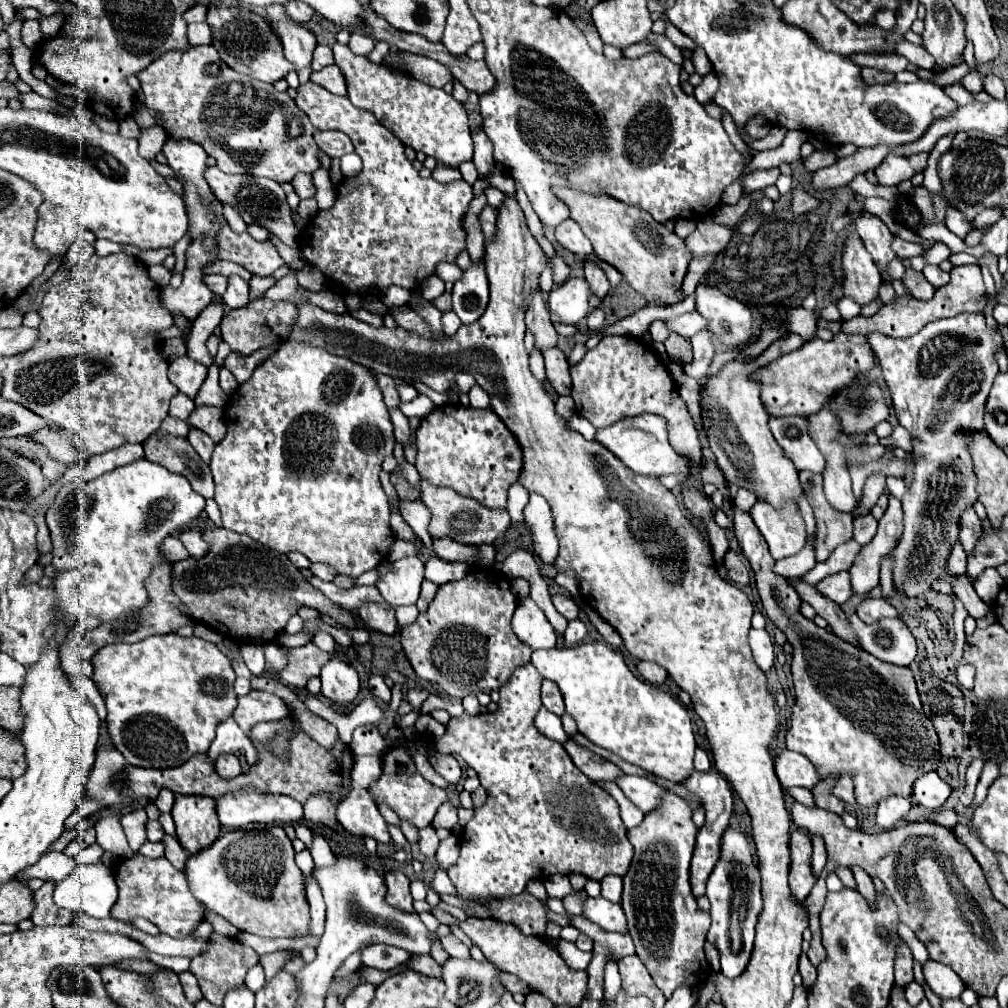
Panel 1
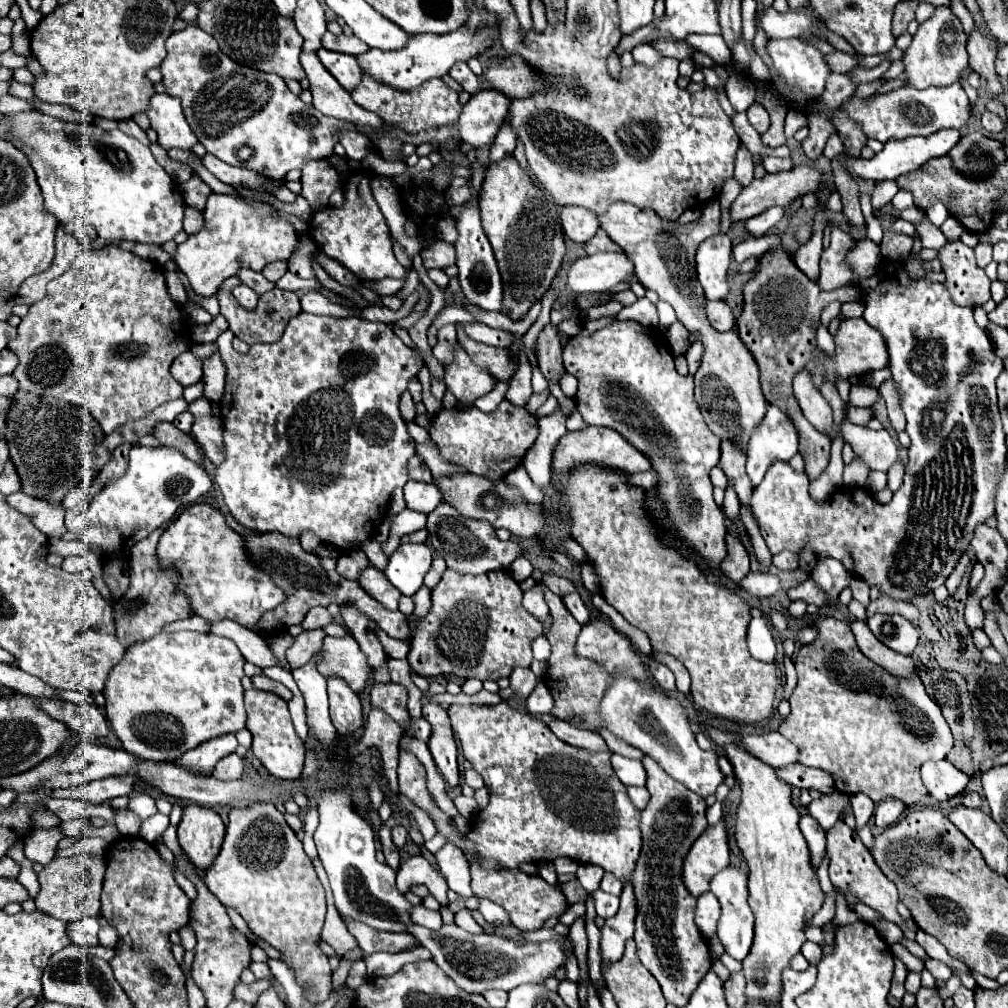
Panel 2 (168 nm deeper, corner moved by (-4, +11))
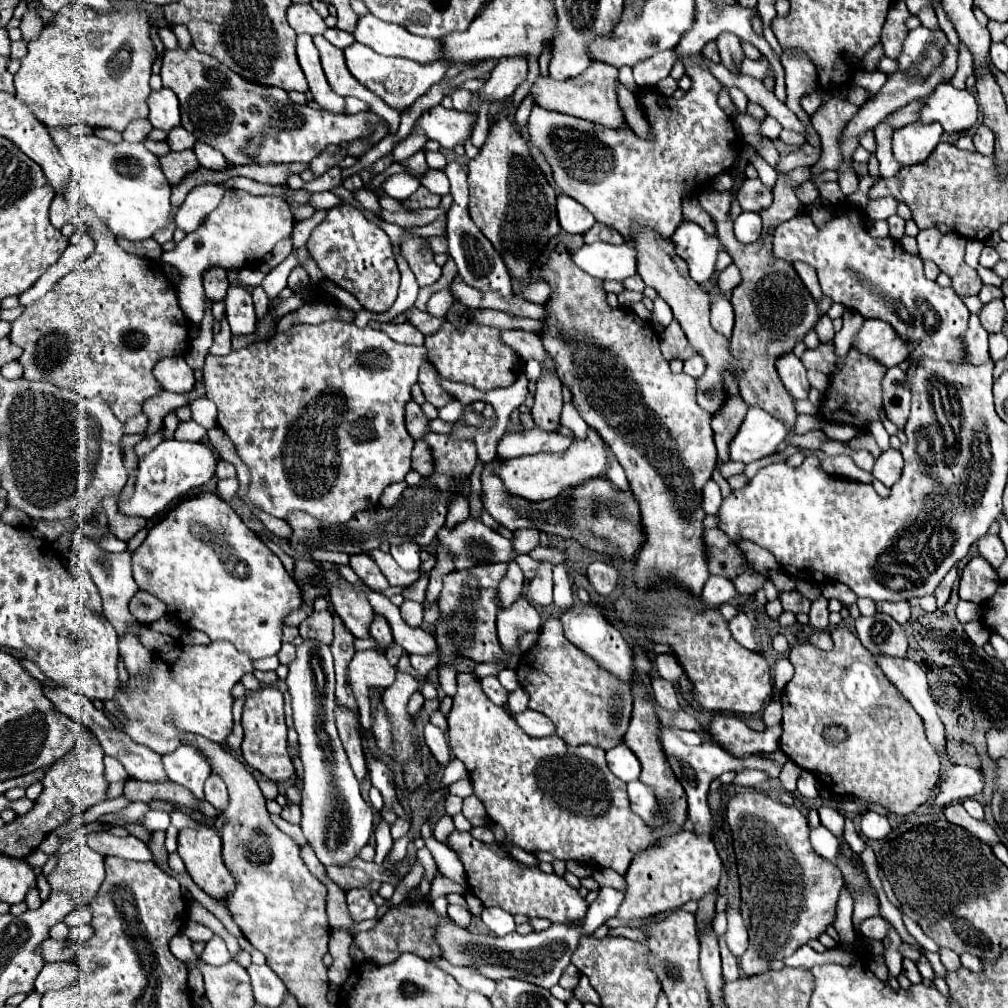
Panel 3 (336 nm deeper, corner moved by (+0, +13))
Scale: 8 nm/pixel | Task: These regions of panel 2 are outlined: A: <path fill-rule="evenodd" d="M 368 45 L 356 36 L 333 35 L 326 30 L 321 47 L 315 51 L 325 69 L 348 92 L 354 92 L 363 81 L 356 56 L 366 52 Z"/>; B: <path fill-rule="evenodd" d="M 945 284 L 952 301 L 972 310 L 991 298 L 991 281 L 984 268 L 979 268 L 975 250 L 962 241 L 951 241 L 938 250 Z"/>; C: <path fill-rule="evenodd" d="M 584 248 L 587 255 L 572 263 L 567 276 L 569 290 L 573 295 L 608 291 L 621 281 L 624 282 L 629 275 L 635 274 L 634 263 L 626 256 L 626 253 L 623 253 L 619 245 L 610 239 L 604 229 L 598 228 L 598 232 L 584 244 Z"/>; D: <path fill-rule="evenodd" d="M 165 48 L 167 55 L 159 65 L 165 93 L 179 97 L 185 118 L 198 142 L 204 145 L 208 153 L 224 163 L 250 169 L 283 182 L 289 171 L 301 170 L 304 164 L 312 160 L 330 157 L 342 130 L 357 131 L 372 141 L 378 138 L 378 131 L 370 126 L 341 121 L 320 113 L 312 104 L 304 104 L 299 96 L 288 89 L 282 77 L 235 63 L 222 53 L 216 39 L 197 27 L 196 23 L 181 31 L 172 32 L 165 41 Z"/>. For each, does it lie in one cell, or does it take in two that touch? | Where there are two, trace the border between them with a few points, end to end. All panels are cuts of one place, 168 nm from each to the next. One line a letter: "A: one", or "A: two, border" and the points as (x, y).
A: two, border (321, 46), (329, 50), (336, 50), (355, 56)
B: one
C: two, border (620, 251), (601, 251), (587, 254)
D: one

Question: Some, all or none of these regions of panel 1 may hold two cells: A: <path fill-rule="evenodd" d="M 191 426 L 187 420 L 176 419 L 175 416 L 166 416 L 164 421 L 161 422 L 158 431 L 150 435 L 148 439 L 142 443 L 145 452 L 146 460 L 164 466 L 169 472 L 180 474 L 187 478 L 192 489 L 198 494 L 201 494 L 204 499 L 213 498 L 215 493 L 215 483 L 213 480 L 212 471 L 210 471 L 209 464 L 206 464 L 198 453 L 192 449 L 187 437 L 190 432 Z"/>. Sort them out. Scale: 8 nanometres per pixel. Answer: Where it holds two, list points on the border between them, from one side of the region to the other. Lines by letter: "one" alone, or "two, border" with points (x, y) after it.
A: two, border (159, 428), (161, 431), (171, 435), (186, 438)

